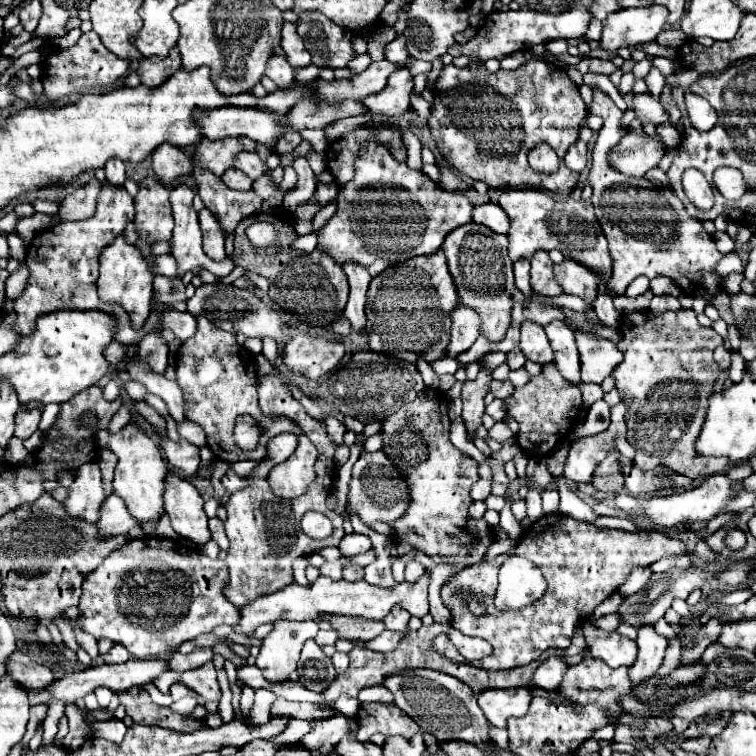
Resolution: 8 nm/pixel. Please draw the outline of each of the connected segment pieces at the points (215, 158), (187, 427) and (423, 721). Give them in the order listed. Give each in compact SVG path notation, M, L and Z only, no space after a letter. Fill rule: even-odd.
M244 136L224 138L216 142L202 138L196 146L196 152L192 154L192 164L204 170L212 170L214 176L220 178L232 166L238 152L253 152L255 148L256 142Z
M184 420L184 422L178 424L178 434L180 434L180 438L184 438L184 440L196 444L196 446L206 446L204 430L198 424L190 422L190 420Z
M406 670L388 676L384 686L394 694L396 706L416 720L422 732L436 736L438 742L466 740L478 746L486 746L490 742L488 720L476 702L476 694L466 684L460 684L460 680L454 676L436 670Z

